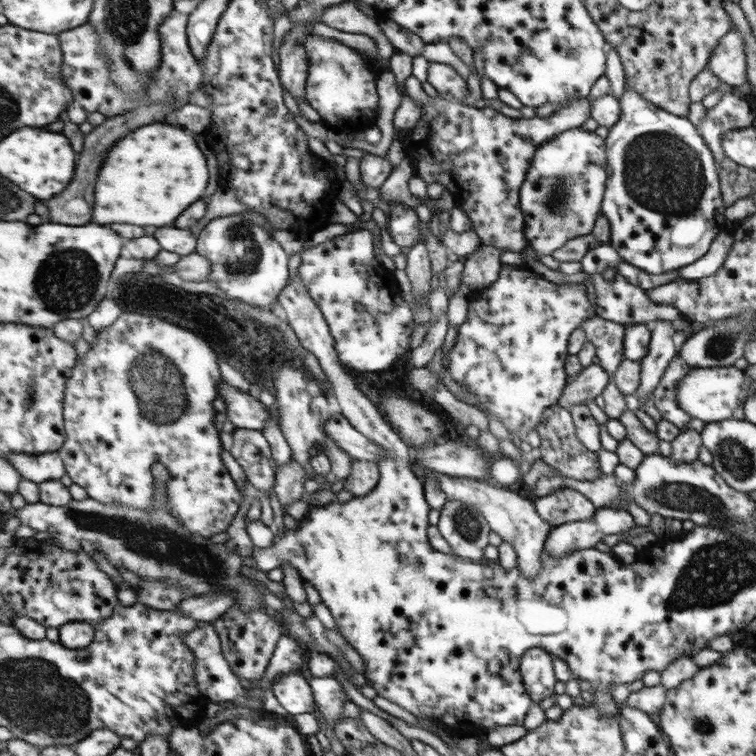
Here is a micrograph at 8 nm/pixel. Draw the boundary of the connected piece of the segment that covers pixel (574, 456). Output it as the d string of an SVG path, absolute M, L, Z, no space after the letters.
M554 405L545 411L541 419L541 426L536 428L540 438L541 459L550 467L560 471L562 476L574 480L594 480L600 476L602 470L597 453L588 450L576 436L575 424L569 407Z

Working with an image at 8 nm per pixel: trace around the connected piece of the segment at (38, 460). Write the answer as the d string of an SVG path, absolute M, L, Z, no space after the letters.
M60 451L48 452L45 455L12 452L6 458L10 459L14 467L22 472L26 478L39 485L52 480L62 480L66 474L69 474L66 461Z

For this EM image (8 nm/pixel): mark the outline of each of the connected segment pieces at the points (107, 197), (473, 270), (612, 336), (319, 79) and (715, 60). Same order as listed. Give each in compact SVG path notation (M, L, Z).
M150 124L122 138L108 154L96 184L96 223L172 226L194 202L204 198L210 168L196 138L184 128Z
M481 245L474 253L463 259L463 284L470 290L486 289L501 278L503 250L496 246Z
M594 316L588 320L585 320L581 324L580 334L585 336L587 340L590 340L594 346L596 346L596 357L600 359L599 366L605 369L608 374L610 382L613 381L613 377L617 372L618 366L624 360L624 331L626 331L628 325L618 324L611 320L603 319L602 317Z
M311 35L306 40L310 53L309 103L332 124L340 124L344 118L347 124L359 125L363 128L375 124L379 115L377 78L366 66L358 51L346 44L332 39Z
M729 31L721 38L708 69L733 88L746 82L747 60L744 37L739 32Z

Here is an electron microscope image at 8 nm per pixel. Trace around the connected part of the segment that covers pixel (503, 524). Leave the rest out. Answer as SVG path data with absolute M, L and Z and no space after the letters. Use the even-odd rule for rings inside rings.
M414 461L414 470L420 470L420 476L432 478L438 482L438 488L446 494L448 500L458 500L457 502L472 505L480 510L490 523L490 528L499 534L504 542L510 542L518 554L517 566L522 570L526 580L534 580L540 574L540 554L544 549L546 537L552 529L552 524L548 524L533 506L533 500L524 495L522 491L511 491L503 486L498 486L487 480L469 479L466 477L455 477L436 472L422 463Z

